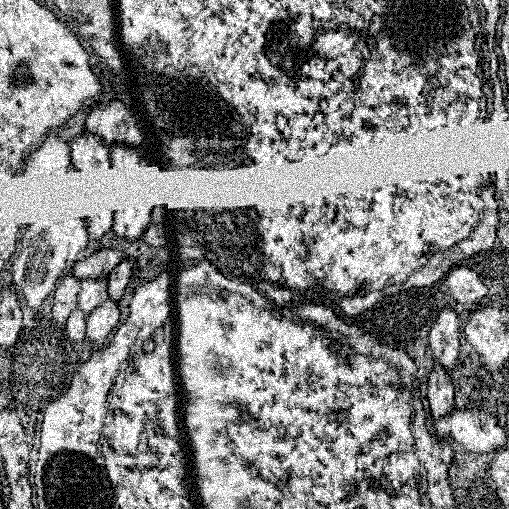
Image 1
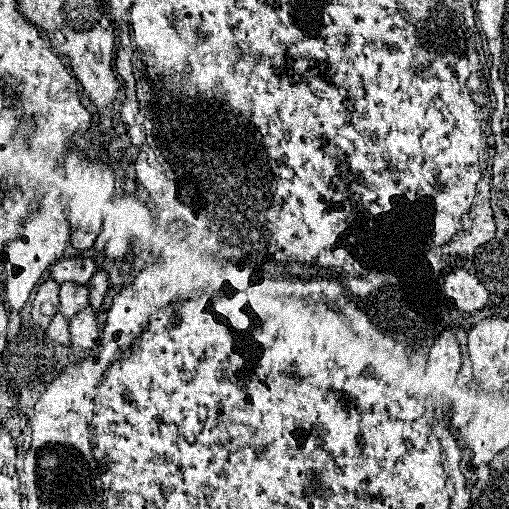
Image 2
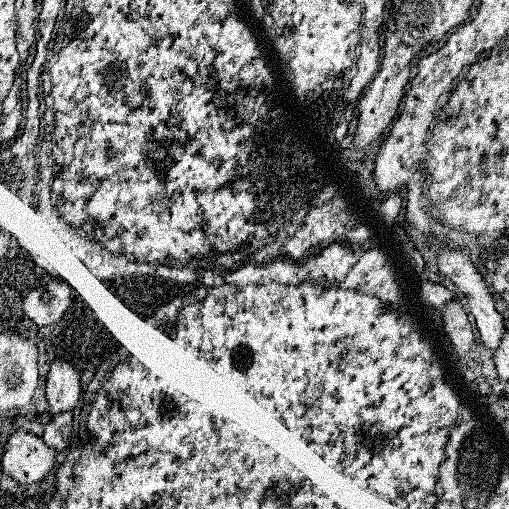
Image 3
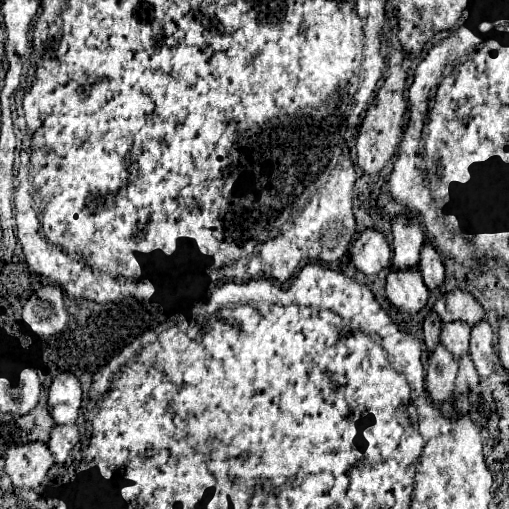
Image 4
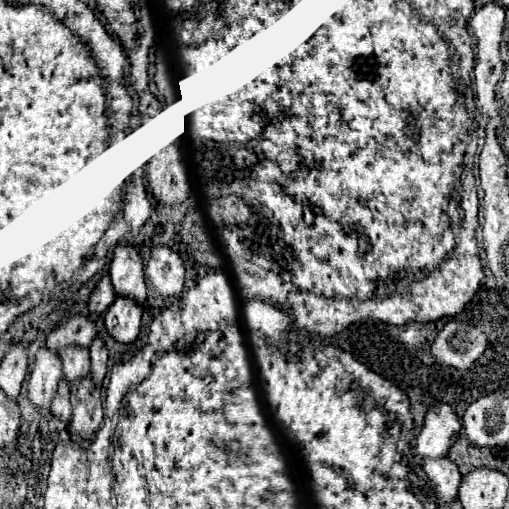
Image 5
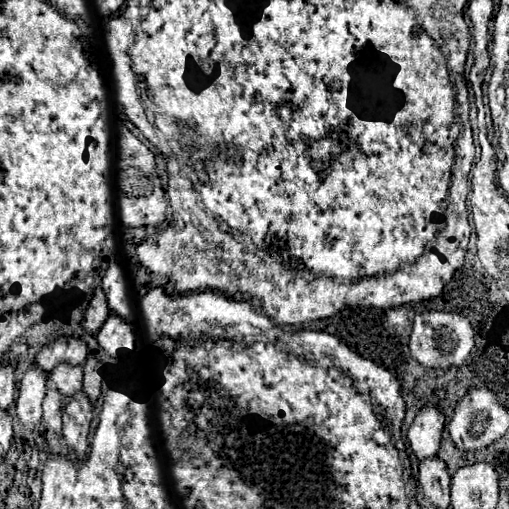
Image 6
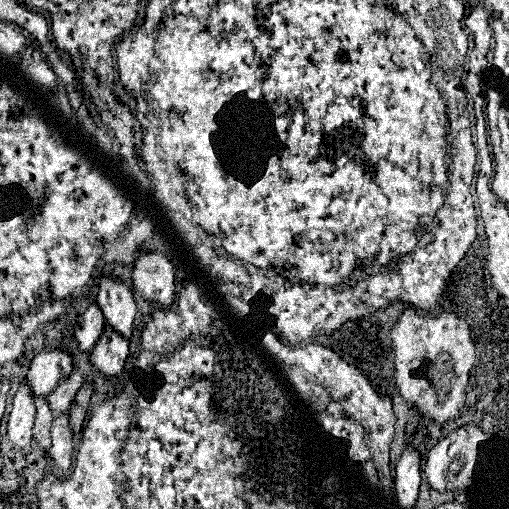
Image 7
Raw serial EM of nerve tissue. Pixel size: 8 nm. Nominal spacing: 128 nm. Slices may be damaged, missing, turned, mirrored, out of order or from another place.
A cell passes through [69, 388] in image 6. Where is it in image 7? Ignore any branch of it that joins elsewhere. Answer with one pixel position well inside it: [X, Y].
[65, 393]

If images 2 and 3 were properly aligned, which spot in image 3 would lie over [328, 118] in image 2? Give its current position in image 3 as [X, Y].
[201, 99]

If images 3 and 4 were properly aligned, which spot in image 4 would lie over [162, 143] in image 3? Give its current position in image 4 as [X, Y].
[136, 162]

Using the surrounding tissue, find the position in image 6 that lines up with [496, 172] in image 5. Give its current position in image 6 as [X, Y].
[494, 160]

